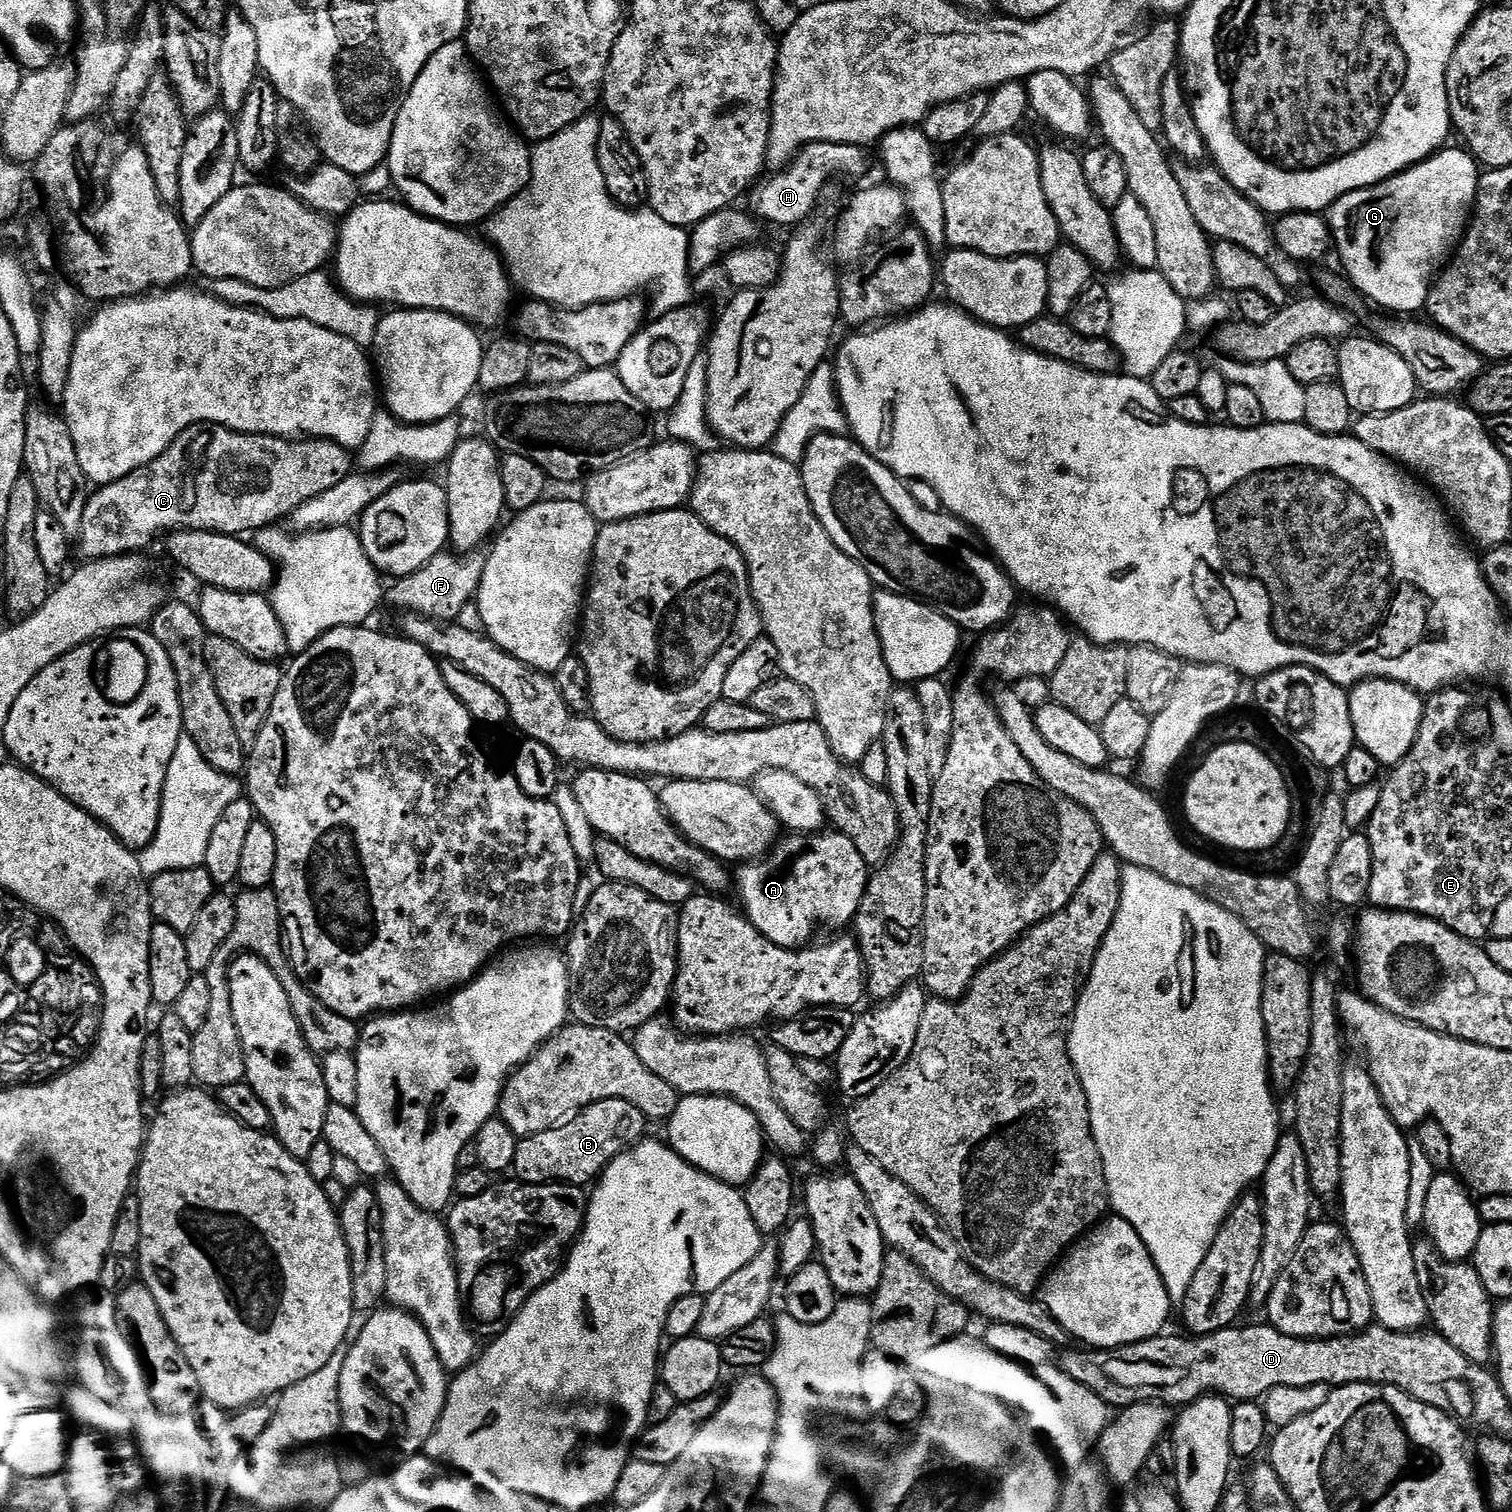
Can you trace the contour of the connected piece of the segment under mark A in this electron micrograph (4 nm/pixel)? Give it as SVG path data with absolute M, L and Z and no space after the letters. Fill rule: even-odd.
M841 832L786 836L777 839L767 854L741 863L734 884L740 887L744 915L767 940L783 948L803 948L815 937L816 928L844 930L855 921L866 894L870 865Z

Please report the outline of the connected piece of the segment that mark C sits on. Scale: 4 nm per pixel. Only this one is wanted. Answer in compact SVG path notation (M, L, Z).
M195 424L187 428L171 444L165 452L158 454L158 458L151 460L146 466L126 474L126 478L115 480L109 484L99 485L89 495L86 514L82 522L82 530L78 537L78 552L84 555L85 561L105 560L108 556L127 556L139 553L140 548L144 548L155 536L163 537L169 530L179 530L182 528L195 528L202 532L221 532L227 536L243 537L244 532L255 534L262 528L279 525L287 521L302 502L310 502L310 498L318 498L318 494L326 494L326 490L331 490L342 482L342 478L352 475L354 471L354 456L349 449L343 448L340 444L335 444L330 440L313 440L311 438L289 438L287 436L267 436L257 432L236 432L233 428L227 428L221 424Z

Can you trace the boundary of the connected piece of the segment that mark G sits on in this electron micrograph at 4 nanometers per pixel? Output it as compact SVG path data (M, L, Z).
M1457 146L1457 148L1452 147L1445 147L1443 150L1437 152L1435 156L1429 156L1422 163L1414 165L1413 168L1407 168L1405 172L1399 172L1397 176L1392 176L1389 180L1382 181L1381 184L1375 184L1372 188L1354 190L1350 194L1346 194L1342 198L1335 200L1326 210L1326 219L1332 231L1334 252L1335 255L1340 255L1340 260L1344 263L1345 268L1343 268L1343 271L1346 273L1348 279L1351 280L1352 285L1365 301L1373 300L1378 307L1389 308L1392 314L1416 314L1414 312L1418 311L1419 308L1421 311L1427 305L1428 292L1432 289L1432 285L1441 271L1446 257L1449 254L1455 253L1460 241L1466 235L1466 229L1474 211L1476 191L1480 185L1482 168L1481 165L1476 163L1476 159L1472 156L1471 152L1460 146Z

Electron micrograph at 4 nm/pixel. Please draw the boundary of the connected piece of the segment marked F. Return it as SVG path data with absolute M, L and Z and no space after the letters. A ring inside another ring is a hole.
M455 551L439 552L426 566L414 570L414 574L401 576L395 581L392 589L387 589L386 600L396 608L404 608L405 613L416 612L441 622L456 622L461 619L467 604L473 603L480 590L482 574L486 570L487 555L483 551L466 552L457 555Z

